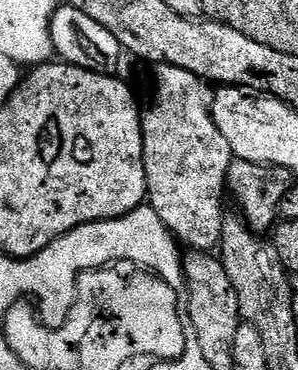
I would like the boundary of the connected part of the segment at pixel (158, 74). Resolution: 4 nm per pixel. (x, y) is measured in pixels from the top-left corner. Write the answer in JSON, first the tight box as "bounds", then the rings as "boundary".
{"bounds":[140,62,234,253],"boundary":[[[165,62],[155,64],[153,71],[152,96],[148,104],[143,104],[140,117],[148,186],[146,203],[185,248],[208,253],[224,233],[228,166],[234,156],[226,137],[214,125],[201,79],[192,71]]]}

